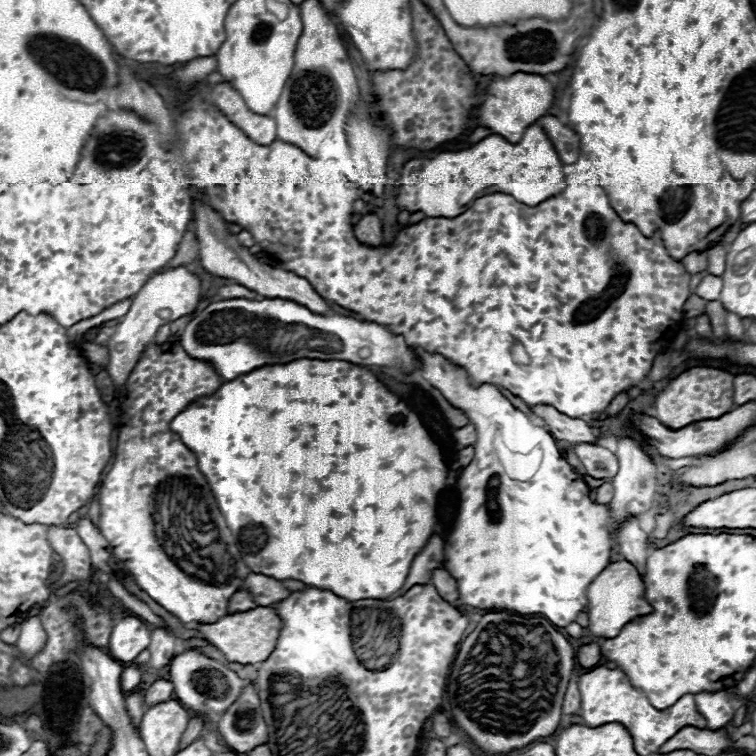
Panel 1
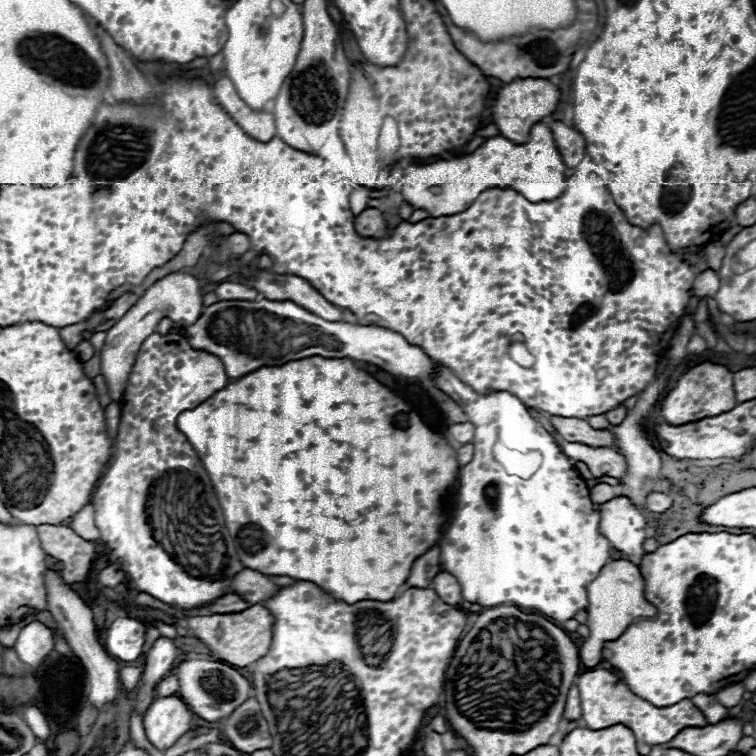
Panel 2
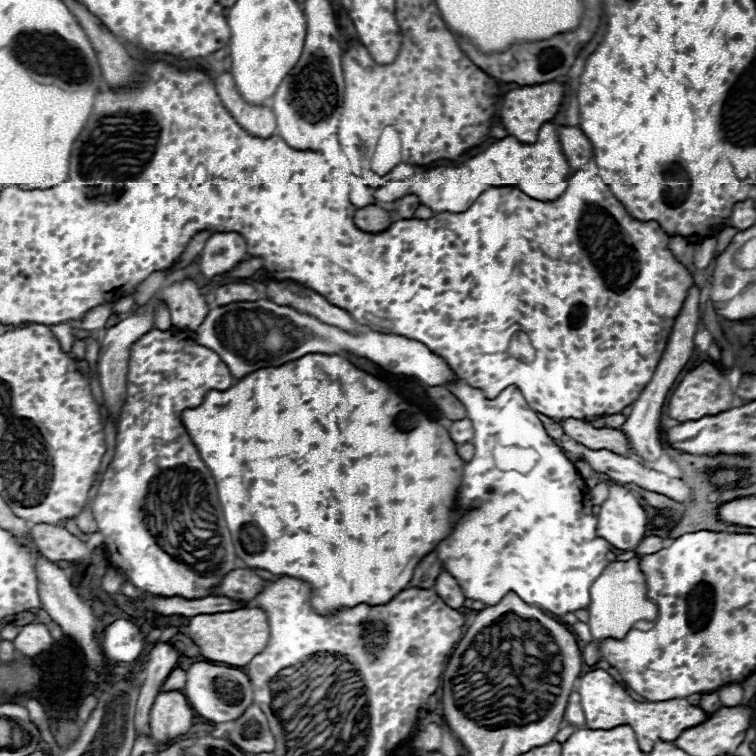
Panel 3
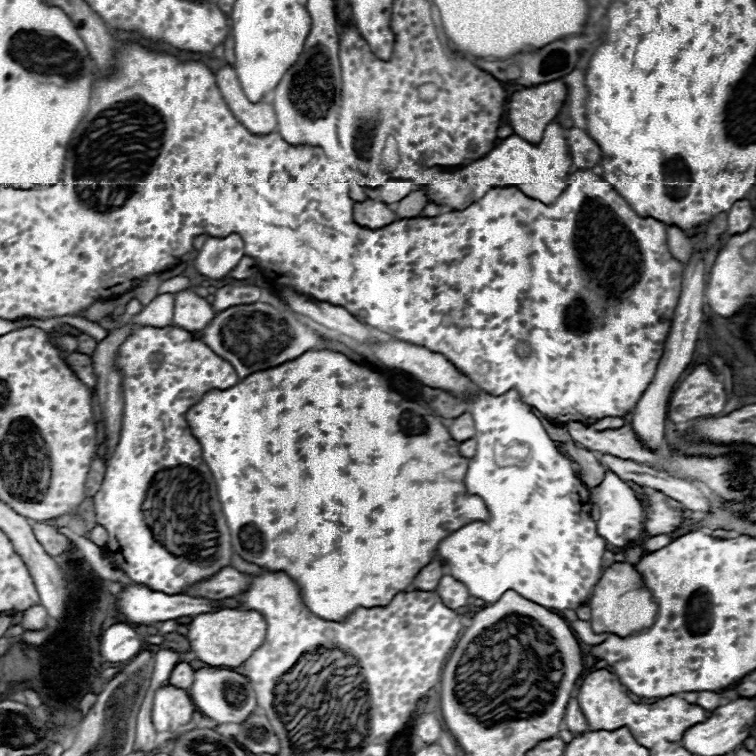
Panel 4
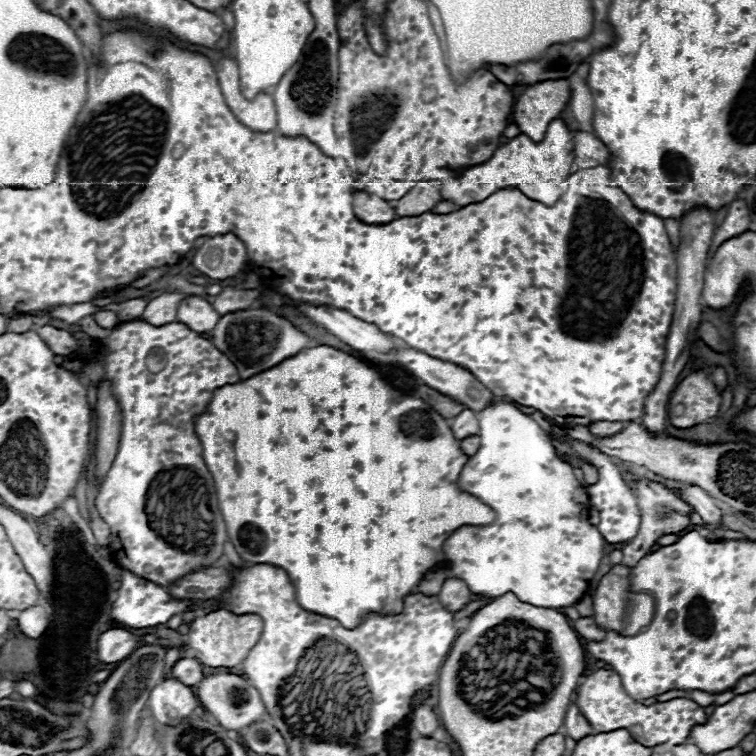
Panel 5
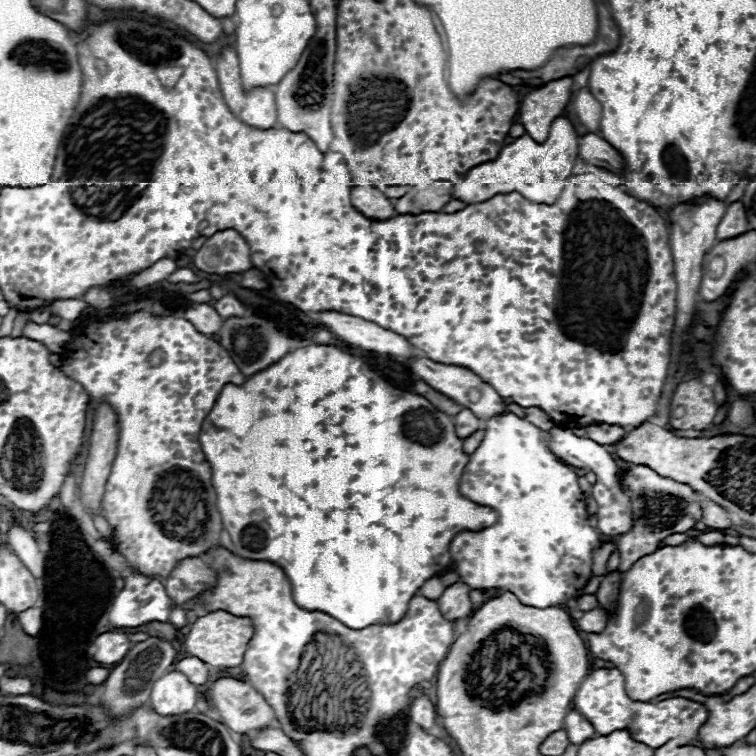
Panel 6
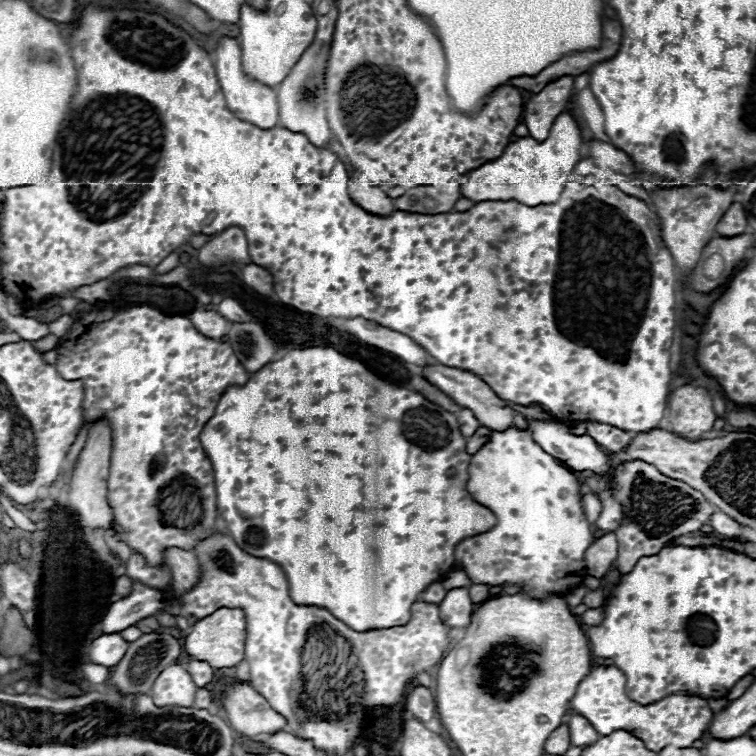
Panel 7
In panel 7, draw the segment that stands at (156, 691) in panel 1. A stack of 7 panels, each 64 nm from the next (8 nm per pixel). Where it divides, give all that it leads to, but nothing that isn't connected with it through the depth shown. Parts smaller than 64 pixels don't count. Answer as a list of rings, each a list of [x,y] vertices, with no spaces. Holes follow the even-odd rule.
[[[202,660],[188,662],[188,672],[190,672],[194,684],[200,686],[200,688],[206,686],[206,684],[210,684],[212,678],[214,678],[214,668],[208,662],[202,662]]]

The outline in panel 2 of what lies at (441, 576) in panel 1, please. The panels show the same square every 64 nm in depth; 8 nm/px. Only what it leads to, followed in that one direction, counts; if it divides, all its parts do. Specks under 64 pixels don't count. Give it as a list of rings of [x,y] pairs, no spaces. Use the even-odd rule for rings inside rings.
[[[440,572],[436,574],[432,588],[436,590],[436,594],[450,606],[458,608],[462,602],[462,594],[460,594],[460,584],[456,582],[456,578],[452,578],[452,574],[448,572]]]

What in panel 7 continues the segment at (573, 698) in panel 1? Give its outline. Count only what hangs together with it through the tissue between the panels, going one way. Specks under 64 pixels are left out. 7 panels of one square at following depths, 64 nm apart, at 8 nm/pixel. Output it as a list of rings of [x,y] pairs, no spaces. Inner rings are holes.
[[[578,714],[568,716],[568,730],[570,730],[570,742],[572,746],[590,746],[600,738],[600,734],[594,730],[594,726]]]

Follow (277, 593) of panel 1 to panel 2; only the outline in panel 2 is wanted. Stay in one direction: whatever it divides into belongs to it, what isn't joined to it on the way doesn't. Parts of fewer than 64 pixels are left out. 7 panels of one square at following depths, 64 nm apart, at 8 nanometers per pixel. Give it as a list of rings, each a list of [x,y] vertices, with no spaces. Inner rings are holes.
[[[244,568],[236,578],[232,578],[232,590],[234,594],[240,594],[250,604],[260,604],[262,600],[270,598],[278,590],[276,584],[272,584],[264,574]]]

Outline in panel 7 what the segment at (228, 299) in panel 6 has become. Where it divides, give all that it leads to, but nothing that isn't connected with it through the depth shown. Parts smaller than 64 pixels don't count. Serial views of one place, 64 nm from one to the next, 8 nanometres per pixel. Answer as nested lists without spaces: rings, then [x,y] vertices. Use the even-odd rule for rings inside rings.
[[[224,298],[218,306],[216,306],[216,310],[226,318],[226,320],[230,320],[230,322],[248,322],[250,320],[250,314],[244,310],[244,306],[238,302],[238,300],[234,300],[234,298]]]

